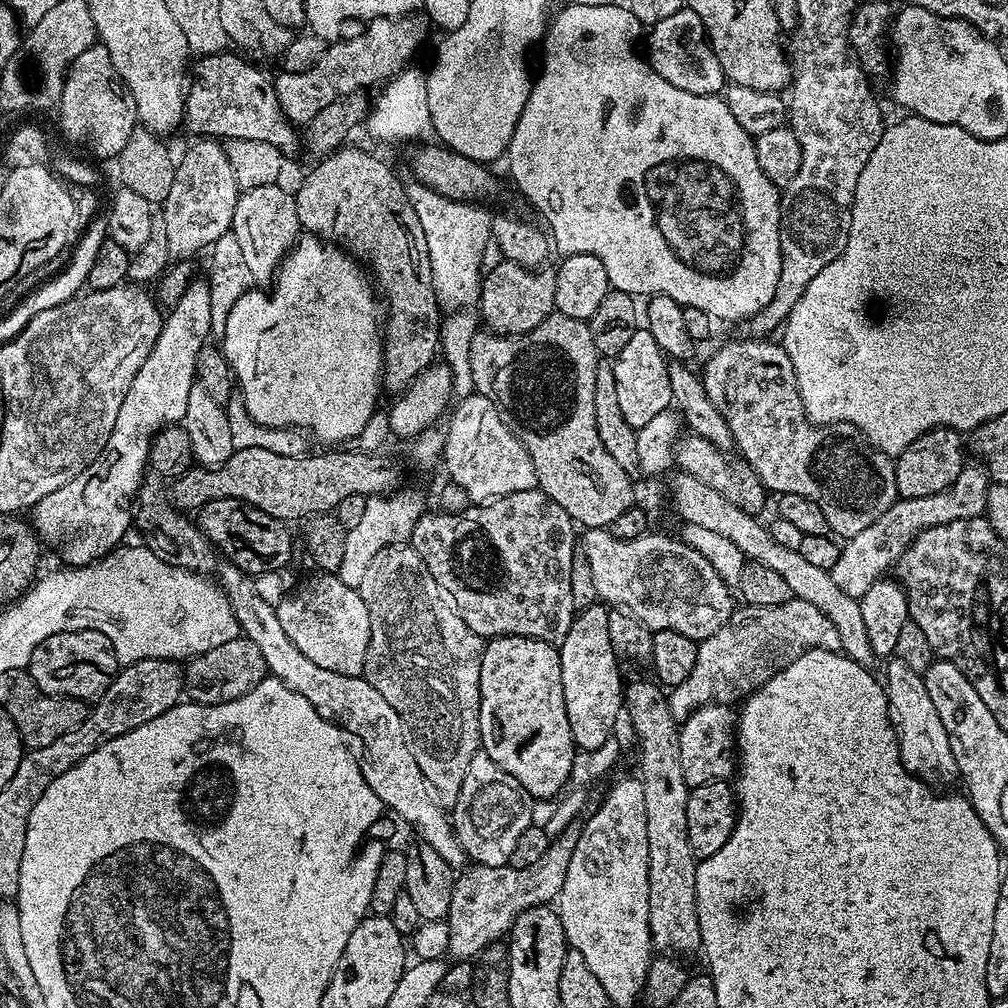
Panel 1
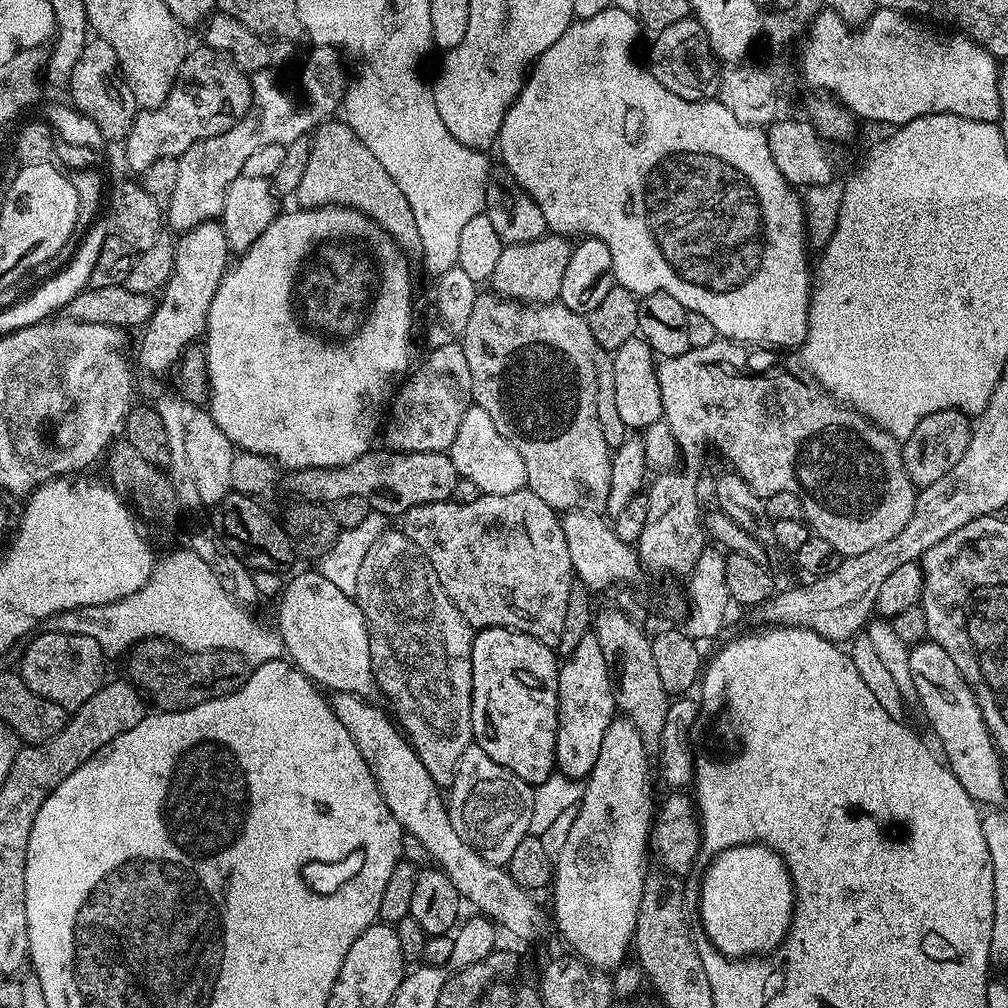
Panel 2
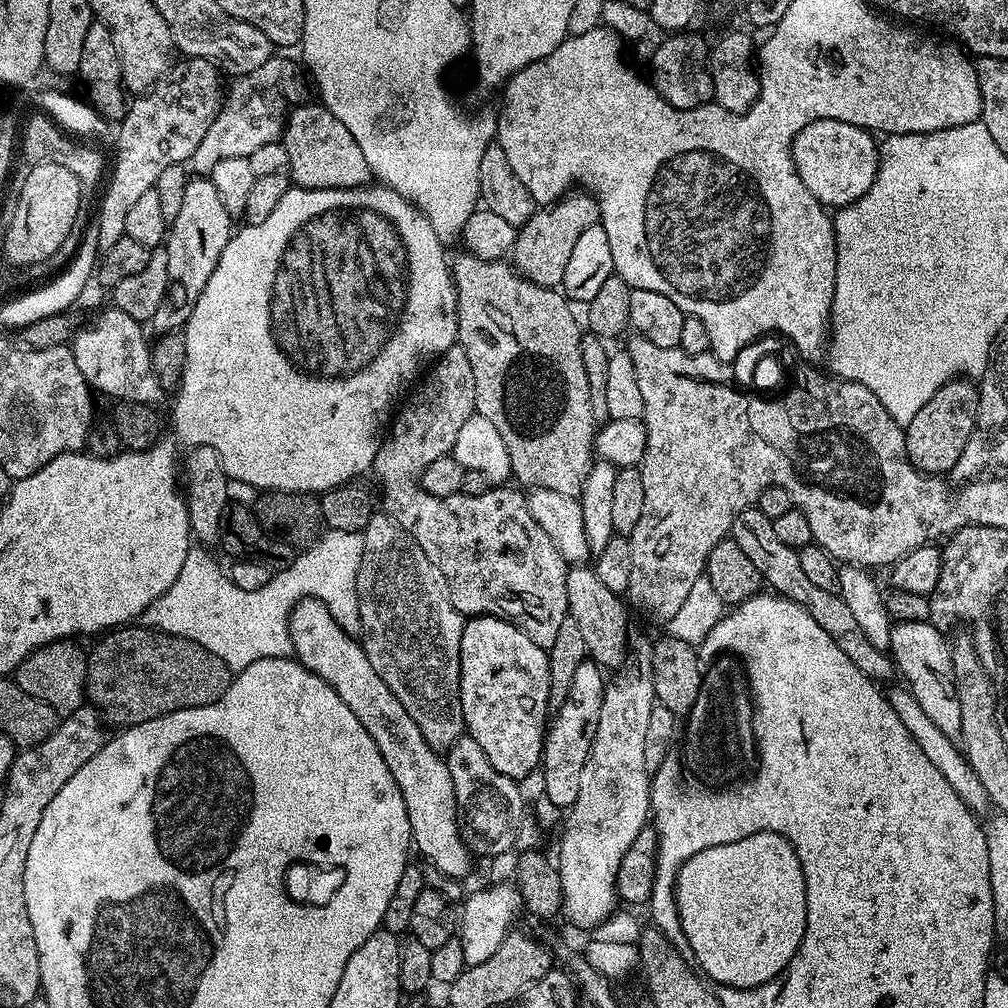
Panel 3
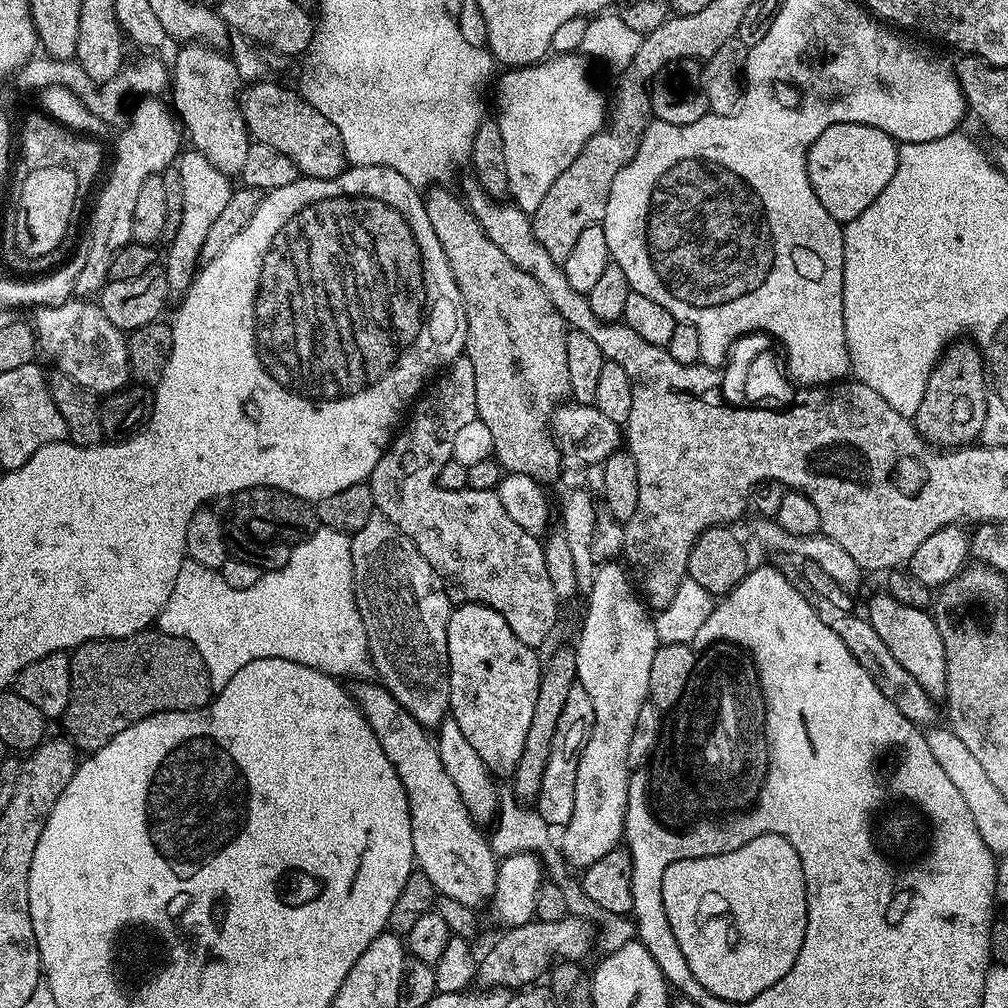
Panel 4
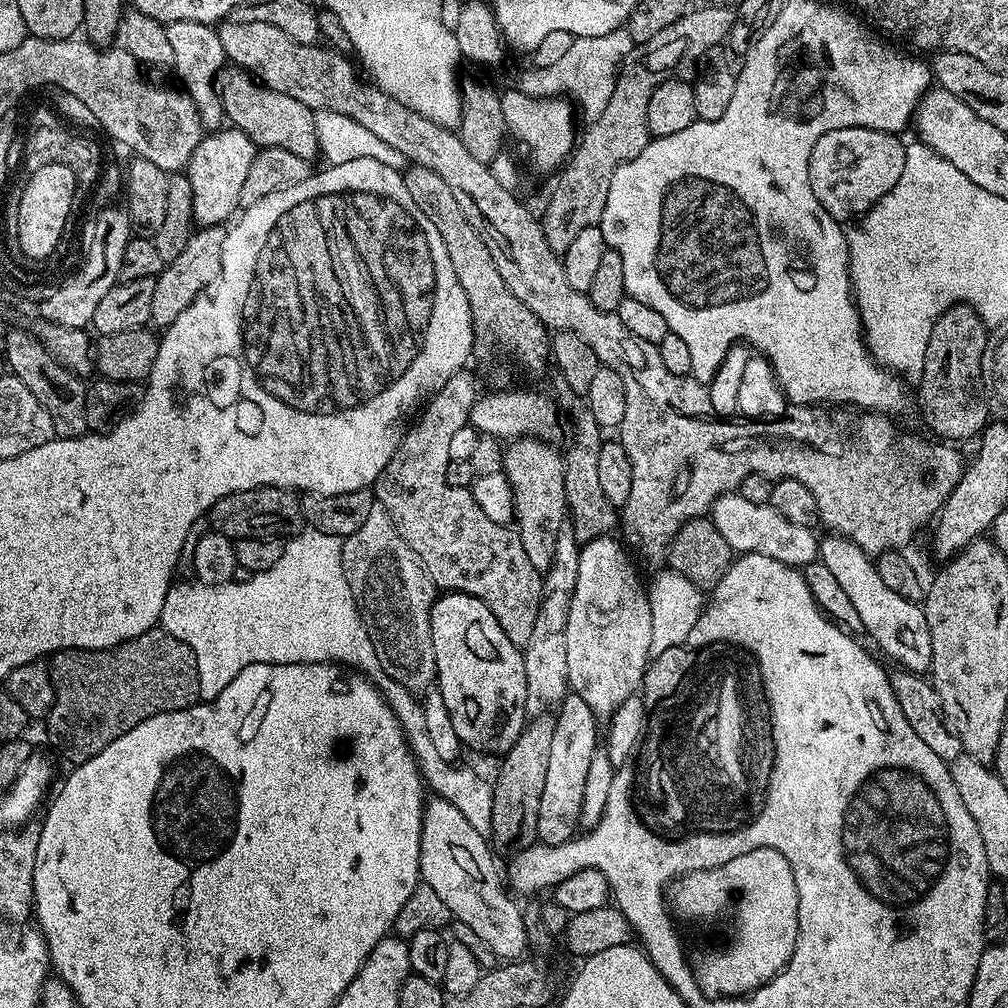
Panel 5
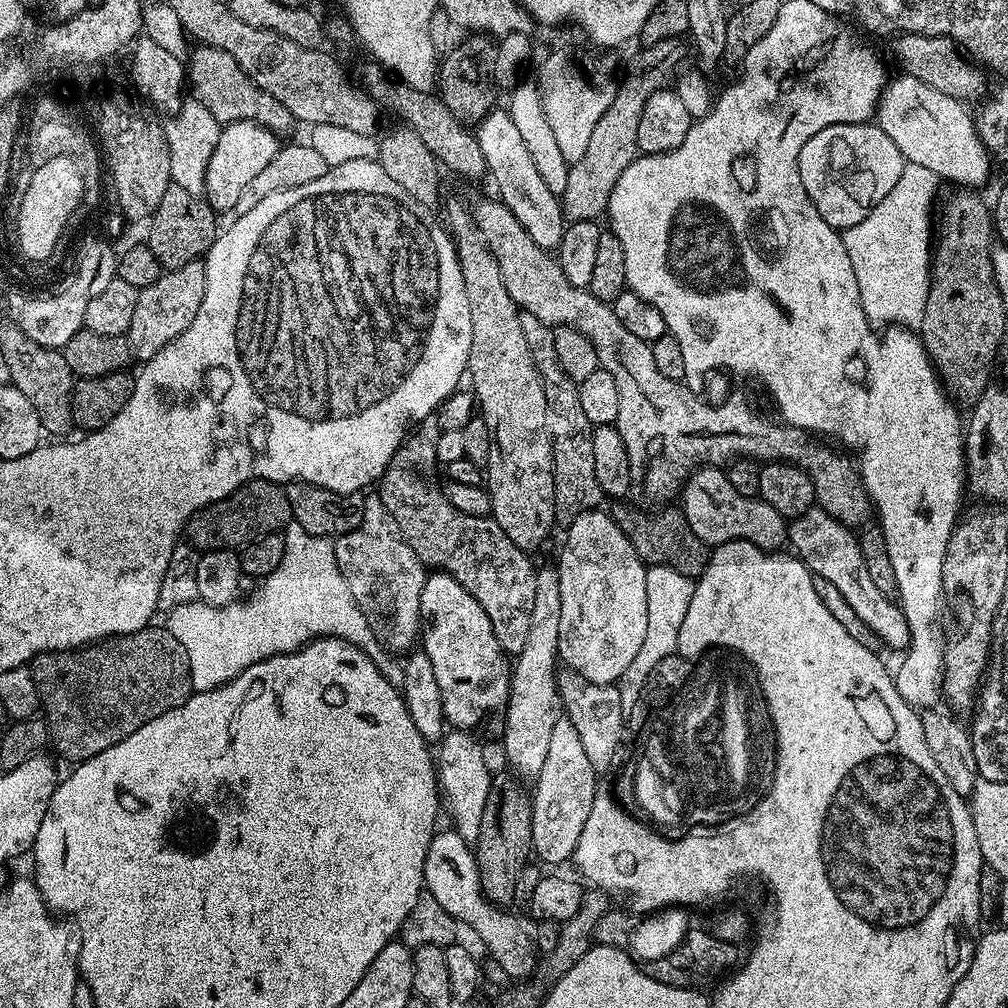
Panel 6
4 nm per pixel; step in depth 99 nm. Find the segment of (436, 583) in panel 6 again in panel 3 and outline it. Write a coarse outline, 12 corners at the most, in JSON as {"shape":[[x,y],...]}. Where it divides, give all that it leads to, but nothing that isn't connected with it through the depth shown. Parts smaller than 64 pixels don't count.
{"shape":[[464,621],[460,701],[490,766],[523,781],[550,723],[548,653]]}

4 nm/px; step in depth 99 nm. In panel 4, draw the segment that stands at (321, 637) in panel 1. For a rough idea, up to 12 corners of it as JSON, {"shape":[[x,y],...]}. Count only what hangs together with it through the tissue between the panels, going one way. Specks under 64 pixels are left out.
{"shape":[[379,682],[350,695],[406,790],[415,867],[473,910],[498,857],[433,737]]}

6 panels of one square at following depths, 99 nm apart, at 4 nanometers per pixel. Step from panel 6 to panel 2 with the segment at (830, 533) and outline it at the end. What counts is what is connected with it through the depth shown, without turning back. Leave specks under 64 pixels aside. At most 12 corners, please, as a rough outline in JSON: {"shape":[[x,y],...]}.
{"shape":[[911,645],[915,697],[977,805],[1004,800],[1002,758],[942,646]]}

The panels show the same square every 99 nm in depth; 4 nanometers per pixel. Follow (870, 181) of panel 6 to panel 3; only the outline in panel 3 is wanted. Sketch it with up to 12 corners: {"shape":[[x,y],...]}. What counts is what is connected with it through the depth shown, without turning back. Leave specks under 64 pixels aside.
{"shape":[[815,120],[792,143],[794,170],[832,210],[862,198],[880,165],[877,137]]}

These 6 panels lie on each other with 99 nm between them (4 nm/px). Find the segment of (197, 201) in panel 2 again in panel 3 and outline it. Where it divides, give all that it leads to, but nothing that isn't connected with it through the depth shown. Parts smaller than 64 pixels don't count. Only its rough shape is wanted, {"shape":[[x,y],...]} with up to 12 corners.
{"shape":[[273,54],[231,81],[190,161],[211,174],[283,137],[305,99],[297,61]]}

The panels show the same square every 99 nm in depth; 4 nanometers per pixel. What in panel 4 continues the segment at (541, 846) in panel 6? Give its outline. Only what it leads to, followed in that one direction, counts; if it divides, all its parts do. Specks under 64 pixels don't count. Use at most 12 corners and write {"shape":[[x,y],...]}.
{"shape":[[570,686],[534,811],[553,829],[574,814],[578,758],[594,705]]}

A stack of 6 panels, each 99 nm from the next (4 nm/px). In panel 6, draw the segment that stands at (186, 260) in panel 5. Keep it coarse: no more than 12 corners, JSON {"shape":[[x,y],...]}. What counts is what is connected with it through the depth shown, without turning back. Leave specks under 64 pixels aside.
{"shape":[[200,260],[140,289],[126,333],[143,362],[174,342],[206,294]]}

